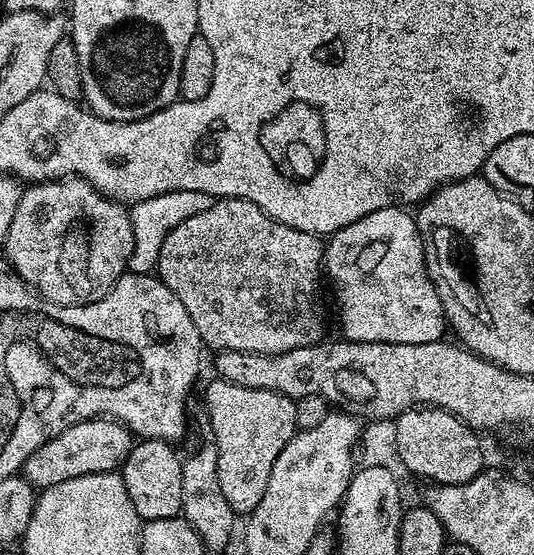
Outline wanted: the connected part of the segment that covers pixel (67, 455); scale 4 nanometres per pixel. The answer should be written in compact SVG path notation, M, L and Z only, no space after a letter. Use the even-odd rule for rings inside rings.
M97 418L83 420L50 438L30 458L26 458L22 475L33 489L43 490L50 486L58 486L58 482L70 482L70 478L82 478L86 474L114 472L123 465L130 454L134 437L128 427L115 418Z

